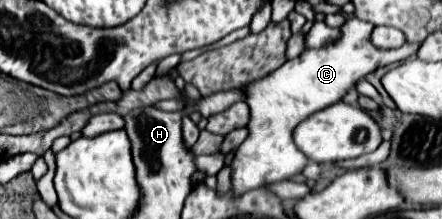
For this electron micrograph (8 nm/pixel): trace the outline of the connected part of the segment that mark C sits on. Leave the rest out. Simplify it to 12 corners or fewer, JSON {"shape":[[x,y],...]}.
{"shape":[[374,25],[304,51],[246,87],[250,135],[232,189],[290,181],[308,165],[294,129],[358,79],[420,45],[374,49]]}

